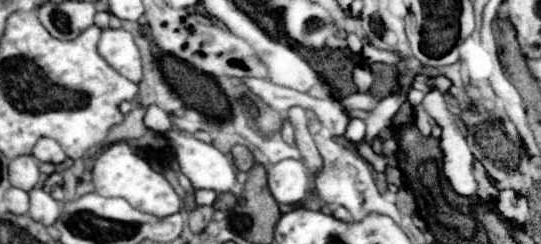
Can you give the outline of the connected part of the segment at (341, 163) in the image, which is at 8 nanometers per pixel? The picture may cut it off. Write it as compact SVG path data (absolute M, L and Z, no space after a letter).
M314 113L312 114L314 117L308 117L308 131L310 131L312 141L314 141L322 159L324 159L324 169L316 179L316 191L318 191L320 199L326 201L326 203L344 205L352 213L354 221L360 221L368 213L382 213L382 215L392 217L396 223L402 223L402 213L398 211L398 207L378 191L368 161L364 161L358 153L342 147L340 143L331 139L334 137L326 131L326 127L320 123L320 119Z

